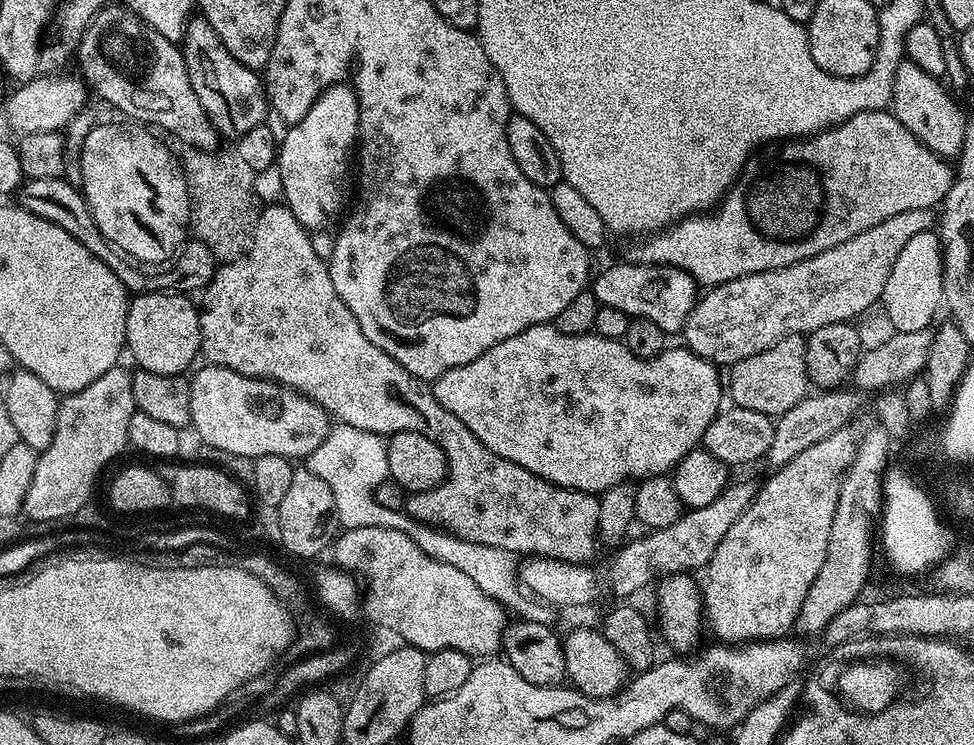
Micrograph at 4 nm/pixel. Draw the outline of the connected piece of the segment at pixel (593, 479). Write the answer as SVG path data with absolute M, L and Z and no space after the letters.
M551 323L535 324L514 334L514 338L506 338L502 342L498 342L498 346L490 346L490 350L486 350L478 358L474 358L474 362L466 362L462 366L454 366L450 370L446 370L437 380L431 381L430 387L434 398L438 398L438 402L442 406L446 406L446 410L450 410L450 414L454 414L454 418L460 418L470 430L470 434L474 434L474 438L478 438L478 442L482 442L482 446L494 450L494 454L530 470L530 474L538 474L543 480L550 481L551 484L557 484L563 488L573 488L579 492L599 494L610 486L618 486L625 482L641 482L650 476L663 476L671 473L676 463L682 458L686 458L686 454L701 447L706 434L706 426L710 426L710 422L714 422L717 412L721 411L721 369L712 361L694 354L686 346L679 347L665 347L664 351L659 352L654 358L643 360L630 354L630 350L621 341L602 338L592 332L581 336L571 336L562 334Z

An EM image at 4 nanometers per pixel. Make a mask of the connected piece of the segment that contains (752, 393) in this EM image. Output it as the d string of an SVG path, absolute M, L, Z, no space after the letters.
M789 334L766 350L731 365L732 373L726 376L726 392L732 395L731 403L737 408L758 410L758 414L777 418L802 402L810 392L804 341L803 335Z

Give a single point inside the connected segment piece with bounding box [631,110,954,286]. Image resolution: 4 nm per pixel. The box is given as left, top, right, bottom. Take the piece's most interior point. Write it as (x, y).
(810, 193)

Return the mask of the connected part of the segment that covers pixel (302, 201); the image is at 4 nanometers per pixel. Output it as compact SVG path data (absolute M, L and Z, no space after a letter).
M348 82L330 85L314 106L306 110L306 118L291 125L287 131L278 144L283 203L288 205L294 218L298 218L304 228L327 229L328 223L345 211L350 200L348 163L351 160L353 163L360 134L360 103L355 88Z

